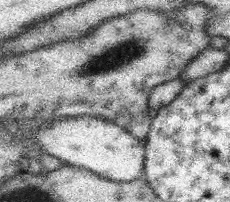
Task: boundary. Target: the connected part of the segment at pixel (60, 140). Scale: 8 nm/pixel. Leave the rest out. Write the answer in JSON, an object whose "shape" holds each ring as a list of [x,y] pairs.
{"shape":[[[67,117],[34,134],[42,152],[69,164],[97,172],[111,180],[135,181],[145,176],[145,140],[118,124],[97,117]]]}

